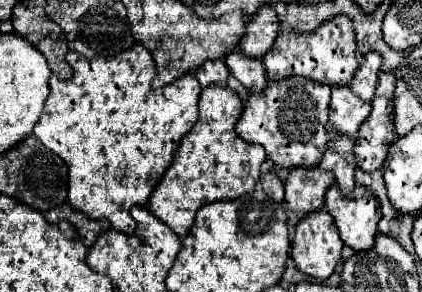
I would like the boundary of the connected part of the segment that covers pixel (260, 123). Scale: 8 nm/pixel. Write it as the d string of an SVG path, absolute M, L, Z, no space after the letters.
M303 77L269 81L261 93L253 93L237 123L237 135L247 143L261 145L281 169L317 167L329 143L325 133L331 87Z

